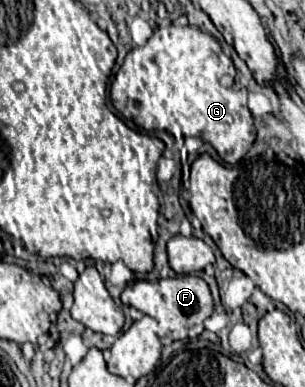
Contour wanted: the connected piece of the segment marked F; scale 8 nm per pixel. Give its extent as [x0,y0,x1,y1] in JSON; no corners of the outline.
[121,275,213,341]

